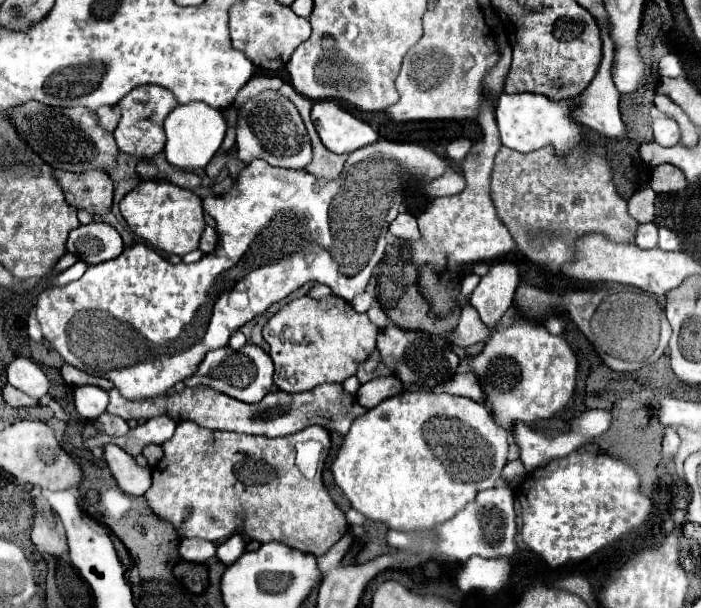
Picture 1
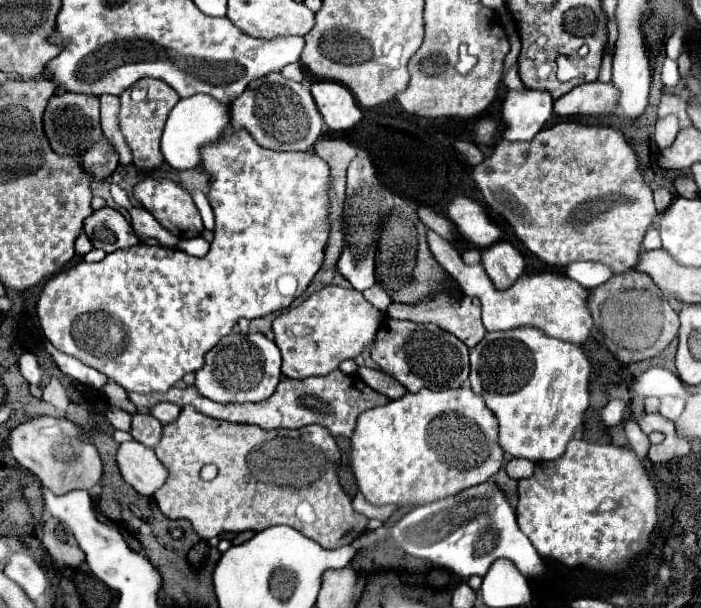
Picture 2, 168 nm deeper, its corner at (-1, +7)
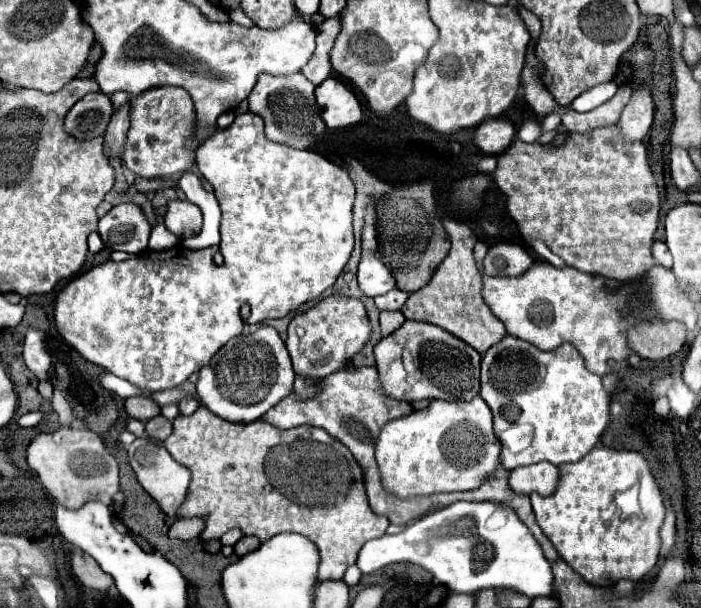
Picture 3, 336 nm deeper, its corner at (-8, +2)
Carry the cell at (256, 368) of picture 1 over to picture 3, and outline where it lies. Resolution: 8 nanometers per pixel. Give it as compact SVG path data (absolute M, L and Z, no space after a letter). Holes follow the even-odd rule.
M269 325L259 327L251 335L239 337L237 343L233 339L225 347L221 347L221 351L213 355L213 361L199 371L197 381L197 397L201 399L201 405L205 405L221 419L235 423L257 421L273 405L285 399L291 393L291 389L293 389L291 357L279 333Z

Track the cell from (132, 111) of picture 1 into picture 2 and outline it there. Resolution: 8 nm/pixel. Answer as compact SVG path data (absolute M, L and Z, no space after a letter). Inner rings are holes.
M142 78L129 87L126 92L120 94L120 130L134 154L134 166L142 170L158 168L164 158L160 152L160 136L164 130L164 122L168 118L168 112L174 108L176 100L180 96L162 80L156 78Z

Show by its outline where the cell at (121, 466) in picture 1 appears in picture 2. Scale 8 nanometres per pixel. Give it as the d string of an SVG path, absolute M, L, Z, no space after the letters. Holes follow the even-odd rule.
M136 440L120 444L116 462L126 484L130 484L142 496L152 496L168 476L154 450Z

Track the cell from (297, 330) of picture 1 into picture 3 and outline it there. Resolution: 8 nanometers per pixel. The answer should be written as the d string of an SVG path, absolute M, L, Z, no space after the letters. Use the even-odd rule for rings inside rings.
M331 295L319 301L309 311L291 319L287 329L287 351L293 359L293 369L297 375L323 379L333 371L345 367L345 363L361 351L371 335L371 325L367 319L367 311L359 299L345 295Z

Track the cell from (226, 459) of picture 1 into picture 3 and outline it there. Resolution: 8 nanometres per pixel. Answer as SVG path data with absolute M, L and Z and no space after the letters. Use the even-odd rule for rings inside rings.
M203 405L193 415L179 415L173 421L173 433L165 439L165 447L181 465L185 465L193 479L189 497L179 509L179 517L201 517L207 527L201 539L219 539L231 527L239 527L245 535L255 535L261 541L271 539L277 533L299 533L311 539L321 555L317 579L343 579L345 569L357 561L359 549L375 537L385 535L389 519L375 515L369 507L363 471L351 451L325 429L313 425L277 429L265 419L251 423L231 423L215 413L209 413Z

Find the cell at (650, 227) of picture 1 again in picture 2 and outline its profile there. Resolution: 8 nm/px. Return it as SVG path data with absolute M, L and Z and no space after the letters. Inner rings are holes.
M654 224L646 232L646 236L642 240L642 248L644 250L656 250L656 248L660 248L660 236L658 236L658 228Z

